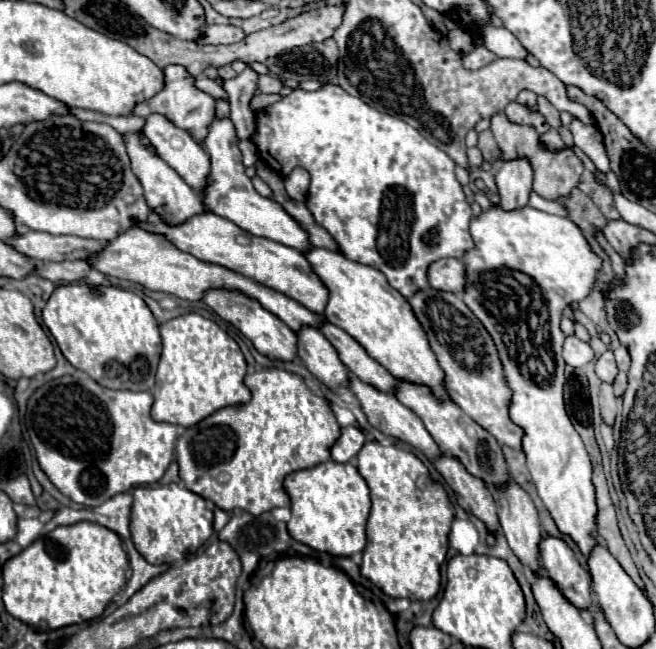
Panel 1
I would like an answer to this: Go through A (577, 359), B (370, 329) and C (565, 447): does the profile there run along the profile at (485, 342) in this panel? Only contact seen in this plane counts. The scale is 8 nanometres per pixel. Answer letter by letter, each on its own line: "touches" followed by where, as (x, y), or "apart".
A: apart
B: touches (429, 346)
C: touches (500, 363)

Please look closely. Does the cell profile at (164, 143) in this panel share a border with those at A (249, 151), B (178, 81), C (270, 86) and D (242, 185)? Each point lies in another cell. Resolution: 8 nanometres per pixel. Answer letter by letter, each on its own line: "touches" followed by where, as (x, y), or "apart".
A: apart
B: touches (175, 125)
C: apart
D: touches (209, 167)

